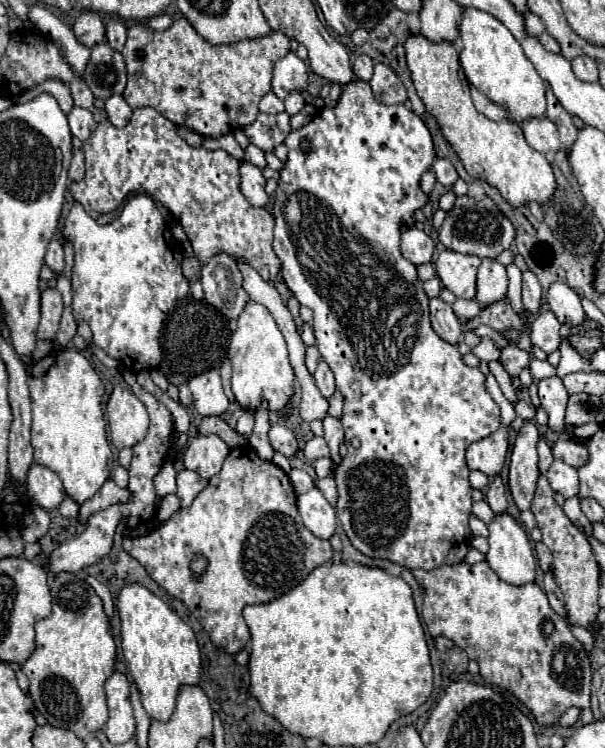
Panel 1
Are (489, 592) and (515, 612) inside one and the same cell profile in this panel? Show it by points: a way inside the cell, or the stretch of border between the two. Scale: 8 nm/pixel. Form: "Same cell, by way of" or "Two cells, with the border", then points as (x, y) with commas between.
Same cell, by way of (500, 597)

